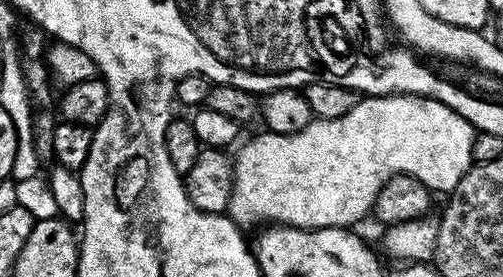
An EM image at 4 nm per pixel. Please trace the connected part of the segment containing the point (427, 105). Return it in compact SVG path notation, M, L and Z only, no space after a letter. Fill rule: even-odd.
M388 94L385 96L366 96L354 102L352 112L340 116L336 120L324 120L323 118L314 118L306 127L298 132L291 134L275 134L263 132L258 134L251 142L246 142L238 150L238 155L233 155L234 163L234 191L230 197L228 207L229 217L238 223L239 227L247 228L253 222L262 222L261 224L281 224L283 226L297 226L299 230L319 230L325 226L341 226L343 228L353 227L353 222L361 220L365 214L369 215L374 208L374 201L378 195L378 190L383 182L394 174L407 174L416 180L420 180L432 192L449 192L460 184L460 180L470 171L472 165L472 140L476 133L475 127L465 118L465 113L453 110L450 106L445 106L442 102L429 96L419 96L417 94Z

